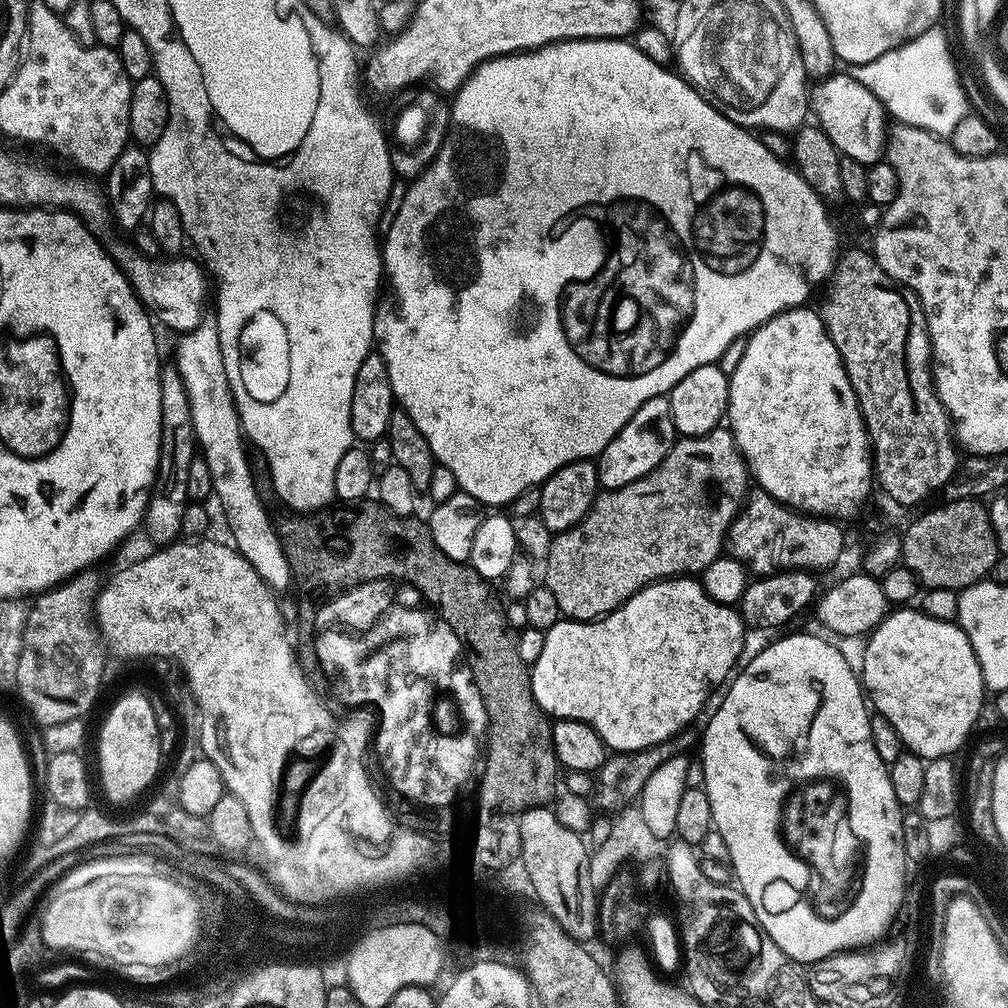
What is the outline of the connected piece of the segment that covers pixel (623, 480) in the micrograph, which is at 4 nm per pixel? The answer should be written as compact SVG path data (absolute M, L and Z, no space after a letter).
M655 396L650 398L650 402L642 402L642 406L638 406L630 422L626 422L626 426L618 430L618 434L600 451L595 461L600 488L621 488L630 486L630 482L638 482L638 478L650 474L650 470L654 470L658 462L666 458L677 439L678 433L674 426L674 414L670 414L668 396Z

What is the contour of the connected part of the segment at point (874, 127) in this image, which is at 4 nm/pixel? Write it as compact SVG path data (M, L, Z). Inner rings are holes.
M833 74L819 81L810 92L810 108L815 123L834 142L841 156L854 158L865 166L881 163L886 156L886 145L890 135L890 120L882 102L870 94L862 82L847 74Z

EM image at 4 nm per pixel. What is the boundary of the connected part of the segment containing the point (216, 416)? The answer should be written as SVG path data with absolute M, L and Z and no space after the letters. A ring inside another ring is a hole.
M201 319L200 324L183 333L176 344L174 365L181 375L189 399L190 418L193 420L193 434L206 466L210 466L210 478L214 478L215 503L220 503L224 520L228 523L231 543L250 566L272 589L281 594L293 583L290 566L287 564L283 543L277 532L277 525L268 517L252 468L248 465L248 452L244 449L246 437L240 426L240 416L236 412L236 402L232 398L232 387L226 378L226 366L222 358L222 346L218 338L215 319Z

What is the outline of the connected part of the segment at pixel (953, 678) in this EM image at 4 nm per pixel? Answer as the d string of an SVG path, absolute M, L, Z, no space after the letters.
M900 606L895 610L889 611L882 623L879 624L877 628L872 629L867 640L868 645L864 648L862 687L867 699L870 701L871 707L875 709L879 715L885 716L890 722L890 726L894 726L894 730L898 730L898 734L902 738L902 742L907 751L914 752L918 756L923 756L925 761L951 757L953 755L951 752L958 751L959 748L967 742L968 735L971 734L972 727L975 726L976 719L979 718L980 711L984 708L984 695L986 695L982 670L978 666L978 658L974 654L974 650L970 646L970 642L966 638L964 631L961 630L959 624L950 620L935 620L934 618L925 616L923 612L912 606Z

